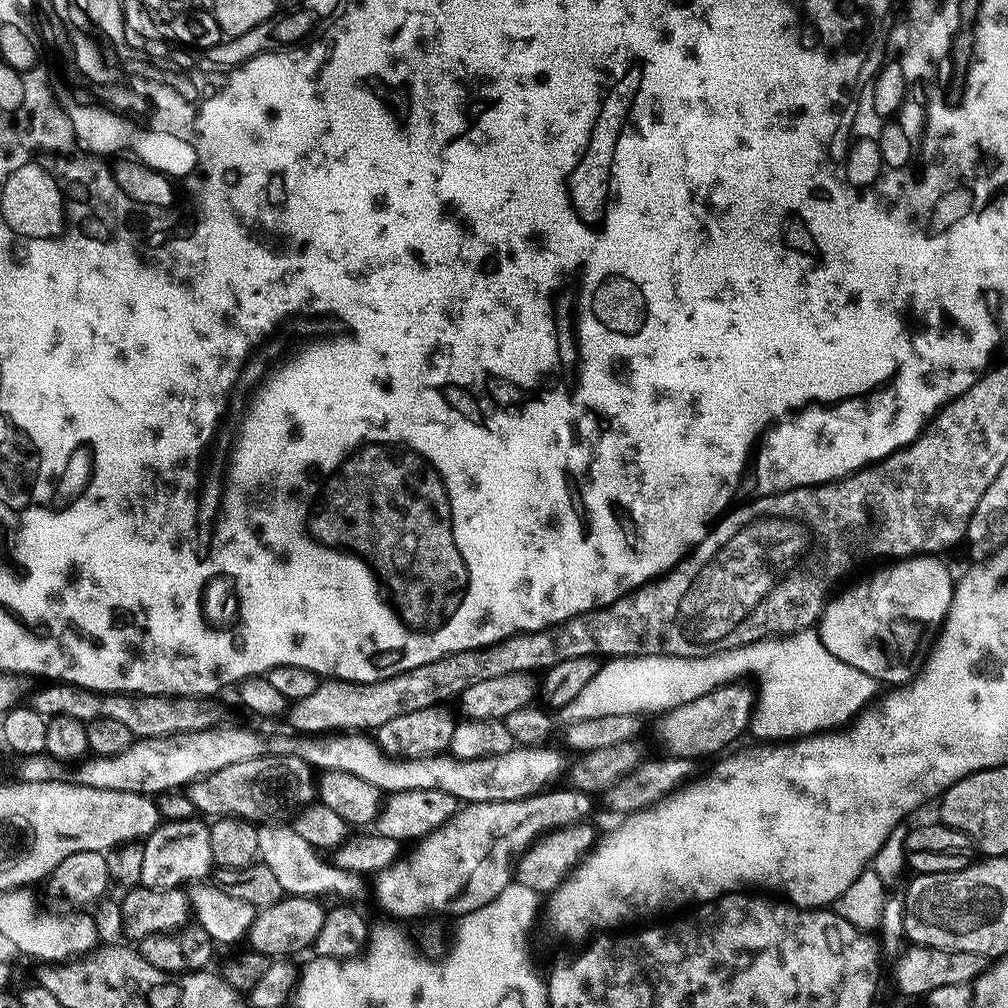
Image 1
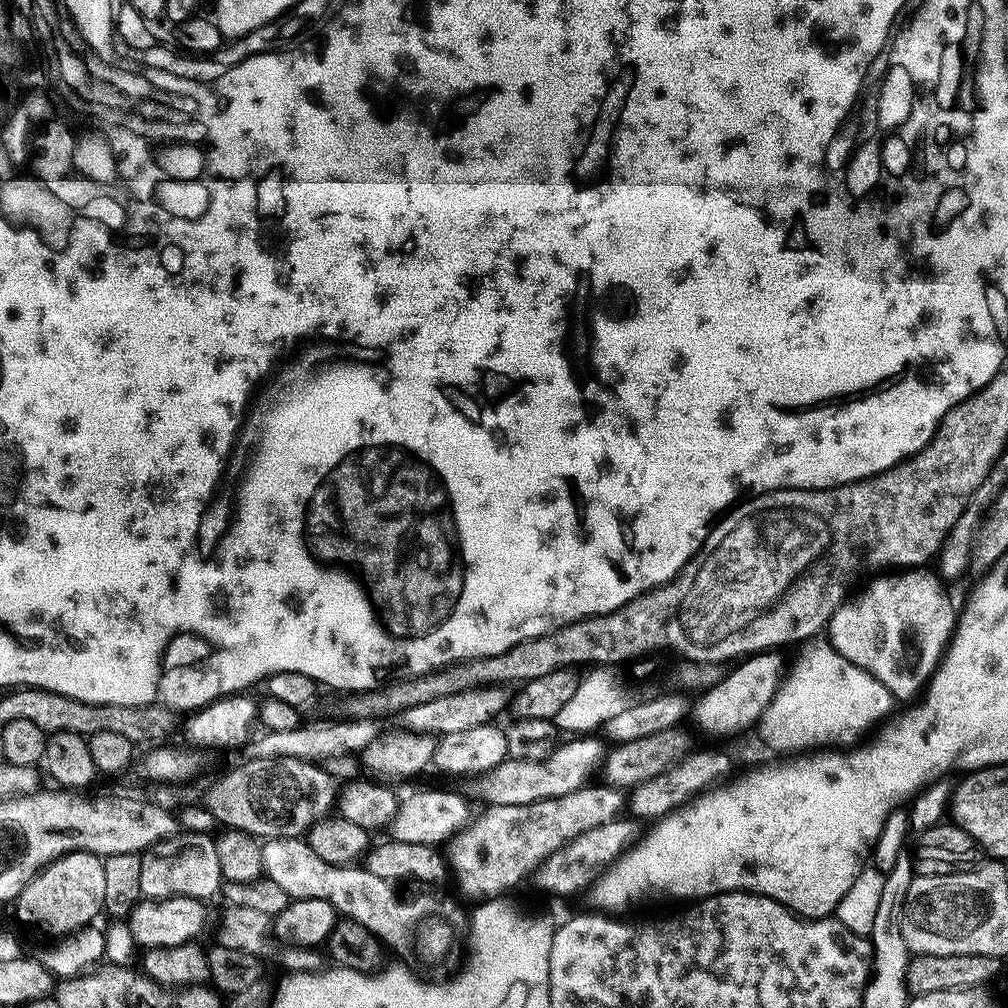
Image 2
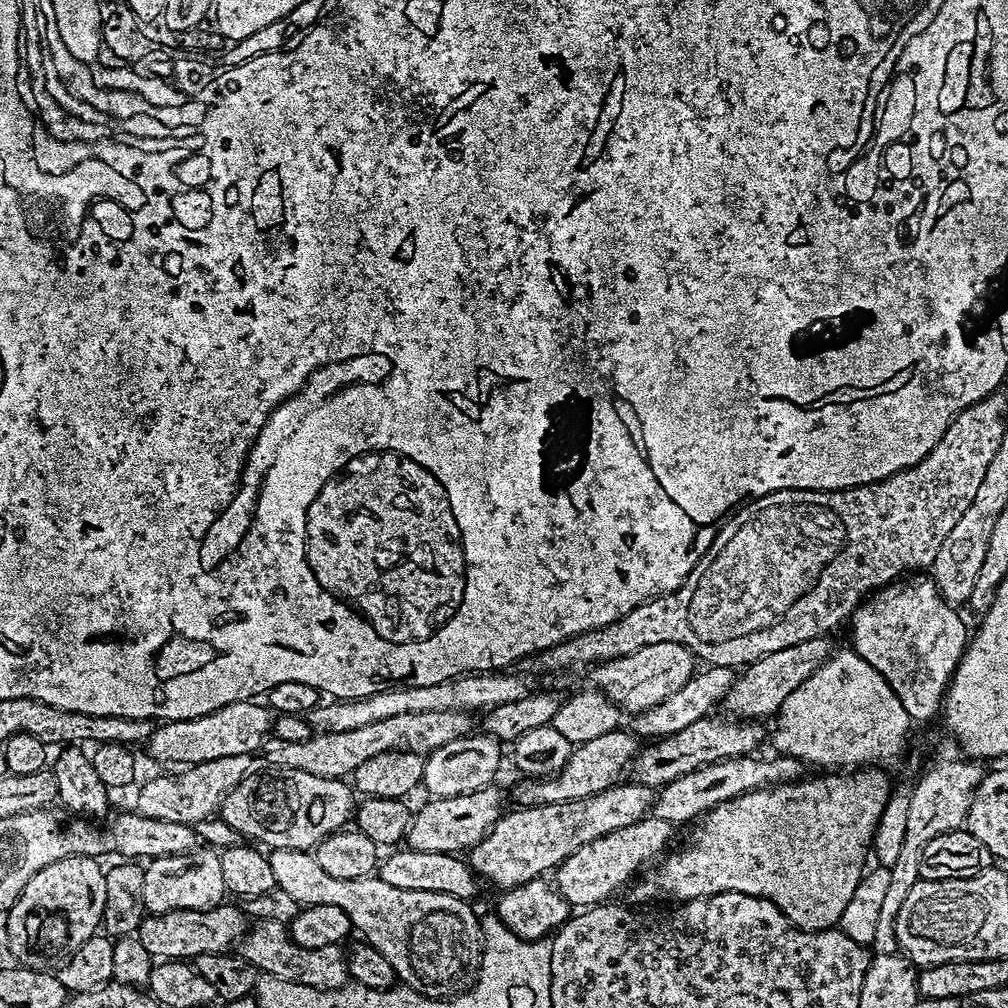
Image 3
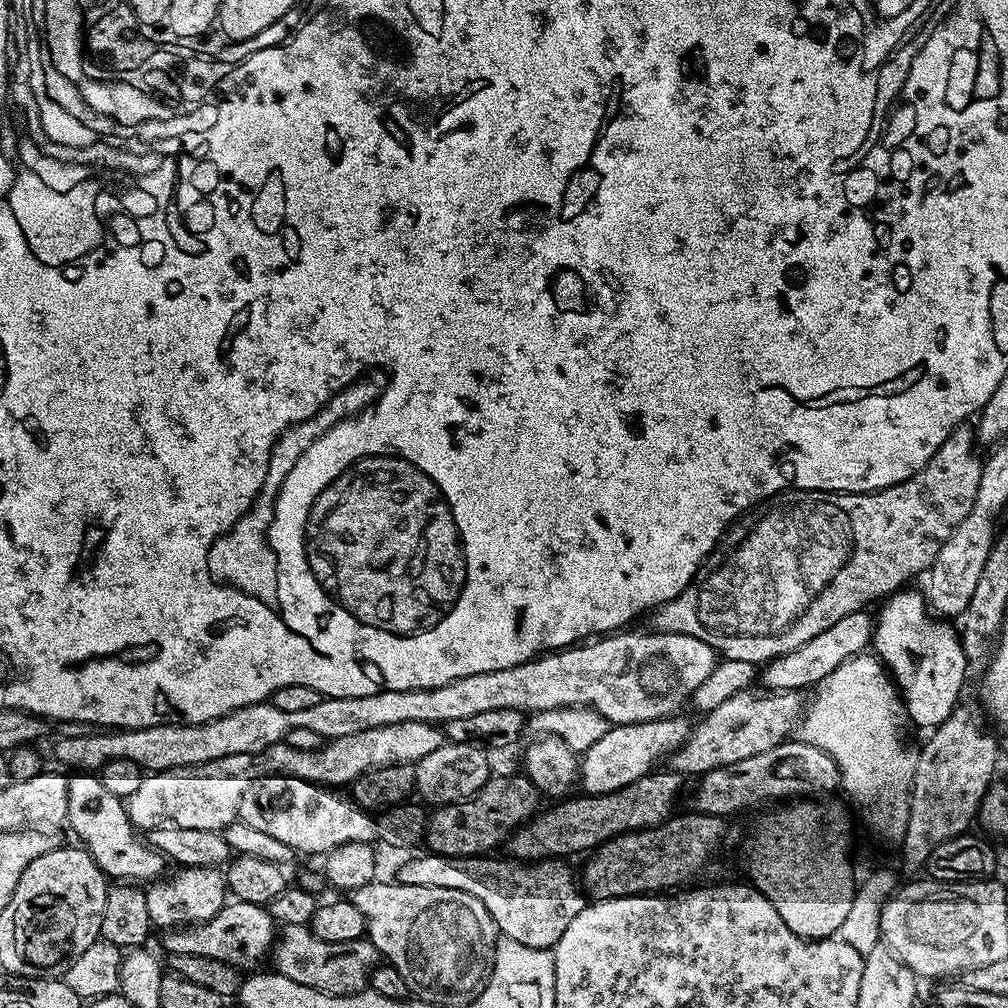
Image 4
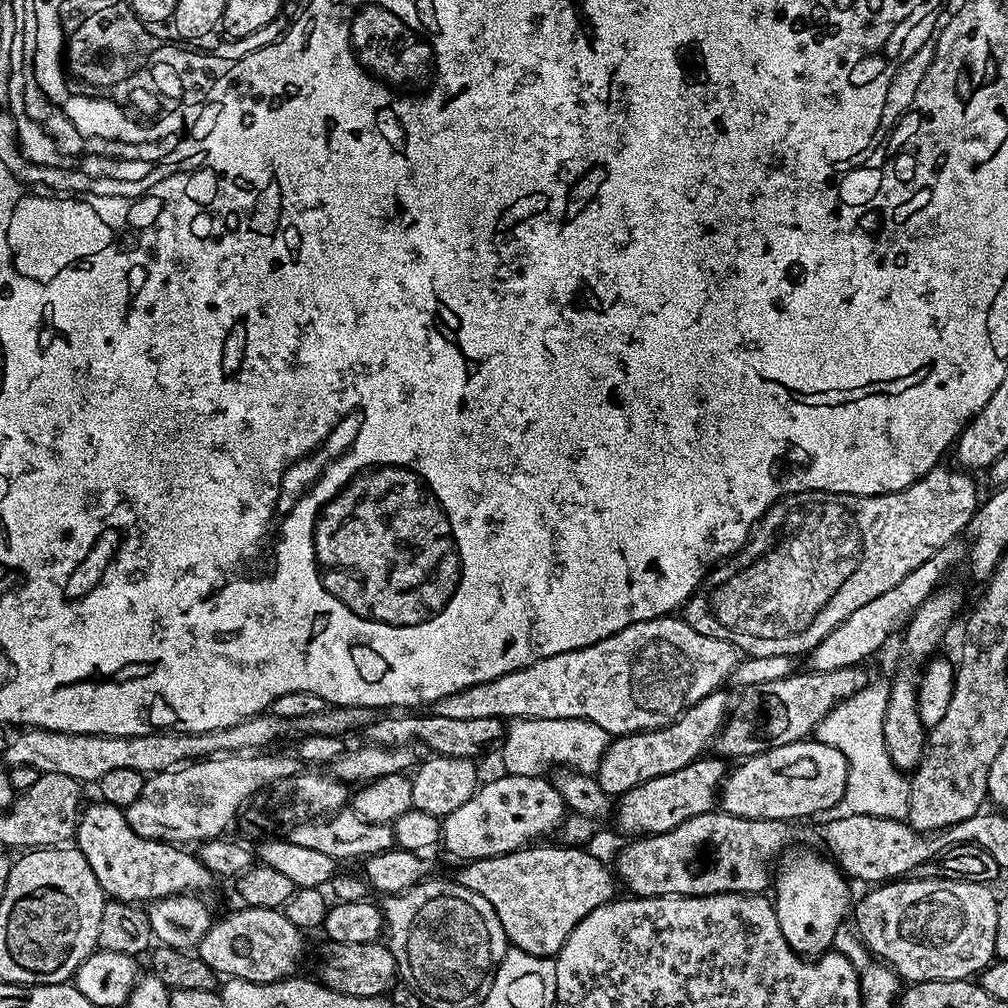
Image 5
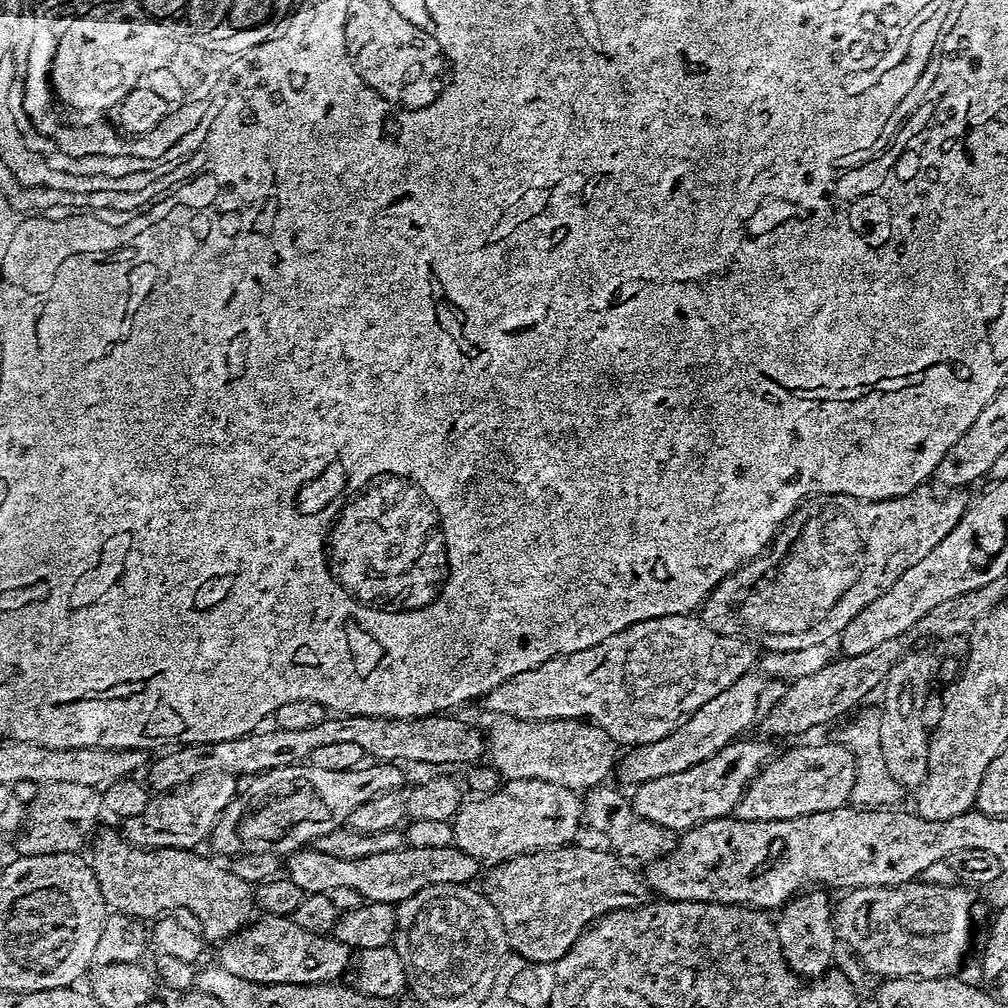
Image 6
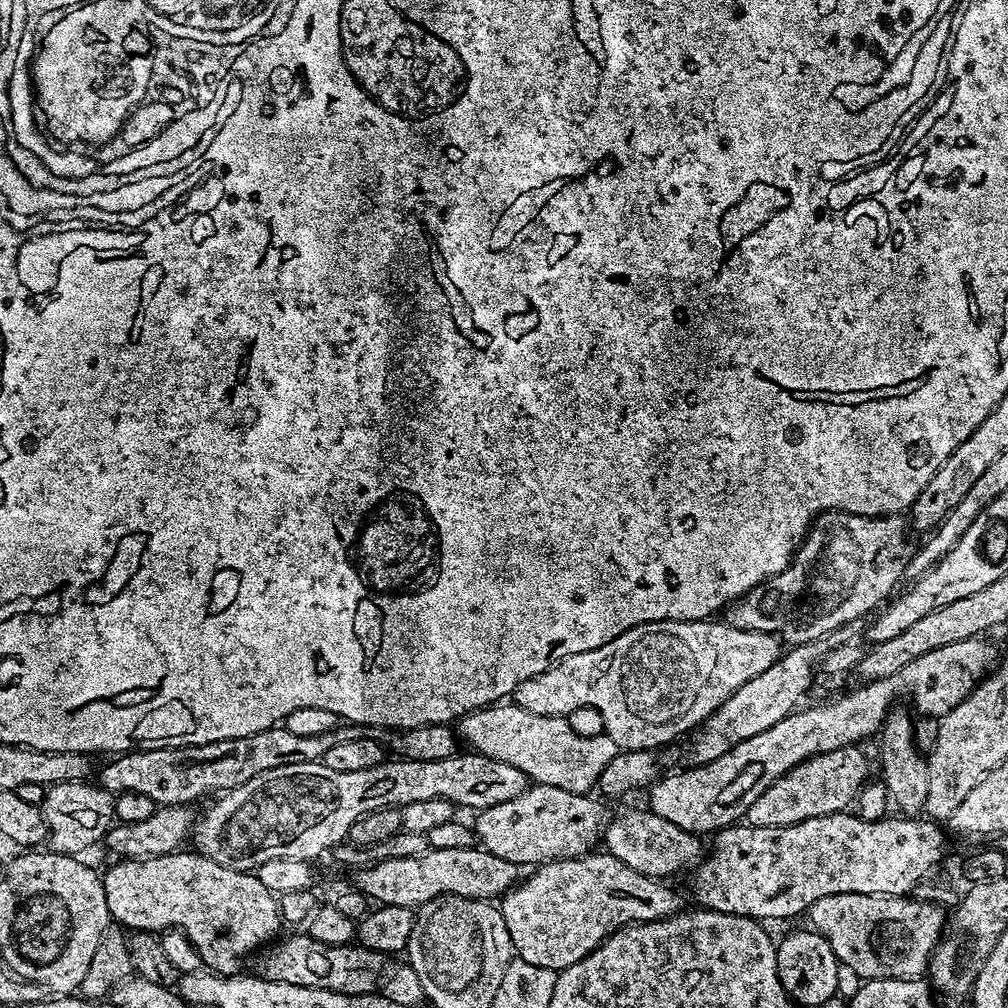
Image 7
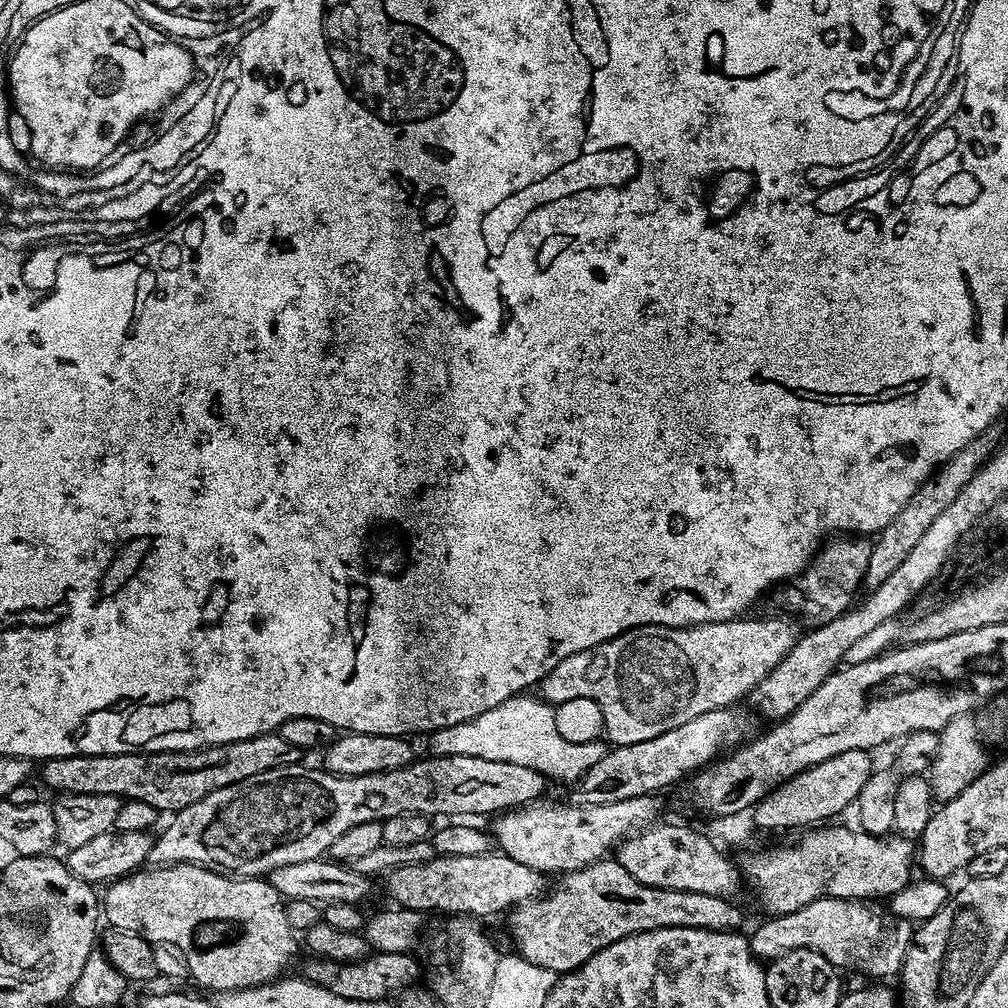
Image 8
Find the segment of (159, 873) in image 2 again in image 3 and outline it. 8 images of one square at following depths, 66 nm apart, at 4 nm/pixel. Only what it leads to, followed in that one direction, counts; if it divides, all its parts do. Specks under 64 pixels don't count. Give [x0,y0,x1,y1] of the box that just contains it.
[142,846,227,915]

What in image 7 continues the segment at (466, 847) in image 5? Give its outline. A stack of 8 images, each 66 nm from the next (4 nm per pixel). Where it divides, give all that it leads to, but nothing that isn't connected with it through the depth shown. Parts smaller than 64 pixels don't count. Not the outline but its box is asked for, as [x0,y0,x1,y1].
[475,783,602,866]

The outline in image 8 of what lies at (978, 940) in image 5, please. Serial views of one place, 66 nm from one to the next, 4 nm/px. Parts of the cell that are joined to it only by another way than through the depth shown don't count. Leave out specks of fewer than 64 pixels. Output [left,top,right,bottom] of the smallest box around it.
[750,896,914,978]

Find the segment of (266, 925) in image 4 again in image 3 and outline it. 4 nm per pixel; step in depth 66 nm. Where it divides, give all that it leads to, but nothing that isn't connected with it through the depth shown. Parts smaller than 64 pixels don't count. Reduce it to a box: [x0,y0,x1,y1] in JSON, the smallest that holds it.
[138,902,246,960]

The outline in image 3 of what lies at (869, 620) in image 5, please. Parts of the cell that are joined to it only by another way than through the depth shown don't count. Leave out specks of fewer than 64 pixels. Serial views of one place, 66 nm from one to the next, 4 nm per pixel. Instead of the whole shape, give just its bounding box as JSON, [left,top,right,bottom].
[723,636,830,718]

